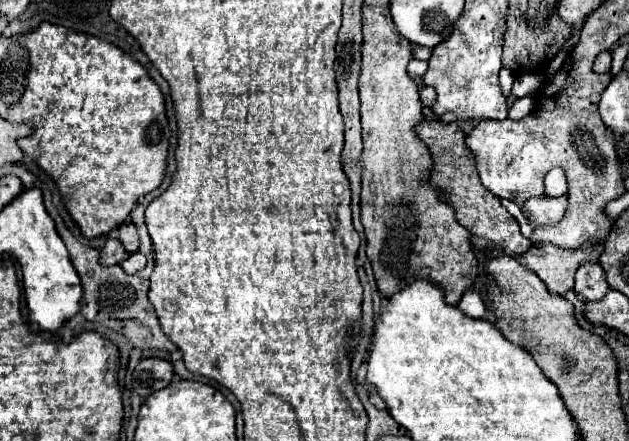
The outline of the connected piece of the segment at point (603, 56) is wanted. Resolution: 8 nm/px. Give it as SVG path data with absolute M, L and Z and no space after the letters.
M601 52L597 58L595 58L595 64L593 64L593 70L595 72L609 72L611 70L611 52Z

